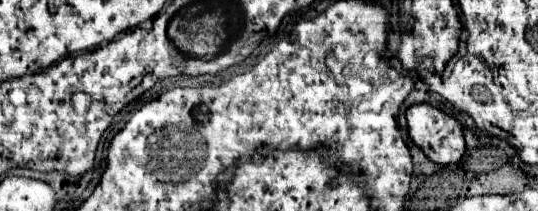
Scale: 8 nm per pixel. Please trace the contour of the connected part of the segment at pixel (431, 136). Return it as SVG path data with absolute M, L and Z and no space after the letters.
M415 104L407 110L409 138L425 152L429 160L449 166L461 160L465 152L461 124L431 104Z

